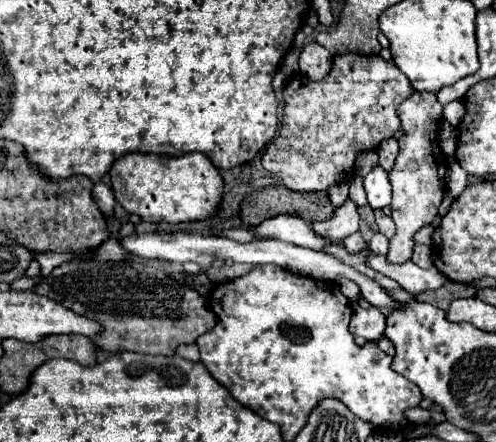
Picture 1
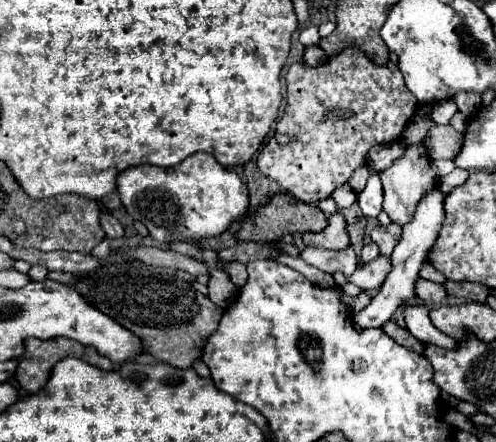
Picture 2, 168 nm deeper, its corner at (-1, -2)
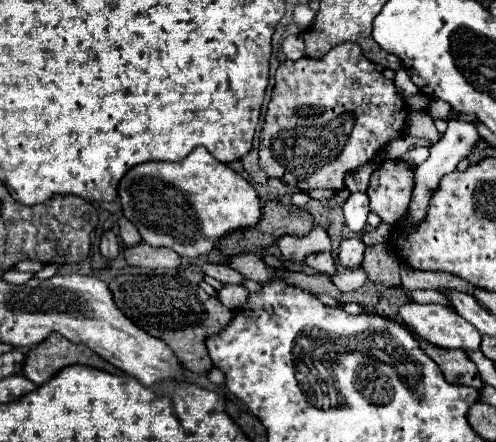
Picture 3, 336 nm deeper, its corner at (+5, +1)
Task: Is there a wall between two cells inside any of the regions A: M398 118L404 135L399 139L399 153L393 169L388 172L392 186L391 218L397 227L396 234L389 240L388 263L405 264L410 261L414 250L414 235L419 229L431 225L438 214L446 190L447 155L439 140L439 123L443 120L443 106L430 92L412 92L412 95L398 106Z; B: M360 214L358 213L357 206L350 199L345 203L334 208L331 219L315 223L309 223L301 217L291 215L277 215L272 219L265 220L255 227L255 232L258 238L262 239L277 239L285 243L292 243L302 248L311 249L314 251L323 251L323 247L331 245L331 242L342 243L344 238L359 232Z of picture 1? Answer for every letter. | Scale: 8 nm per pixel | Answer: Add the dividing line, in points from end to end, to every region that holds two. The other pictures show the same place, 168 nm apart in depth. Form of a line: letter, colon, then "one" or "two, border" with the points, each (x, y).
A: one
B: two, border (310, 223), (309, 225), (316, 235), (330, 242)

